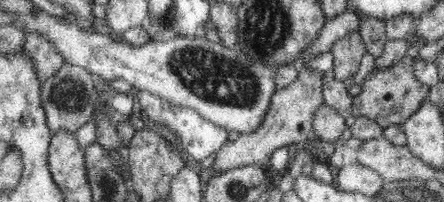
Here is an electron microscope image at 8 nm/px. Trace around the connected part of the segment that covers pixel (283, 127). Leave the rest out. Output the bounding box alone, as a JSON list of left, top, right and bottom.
[213,66,323,174]

